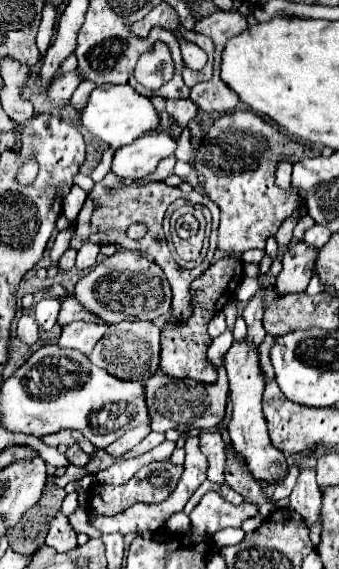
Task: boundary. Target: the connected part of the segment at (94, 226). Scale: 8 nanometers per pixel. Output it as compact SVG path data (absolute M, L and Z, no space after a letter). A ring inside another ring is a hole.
M106 174L106 178L92 188L92 192L88 194L88 198L86 198L86 202L84 202L84 206L82 206L76 222L74 222L74 238L72 238L70 246L78 250L82 244L92 242L92 244L100 244L100 246L102 244L118 244L124 250L134 250L134 240L128 240L126 228L132 222L144 222L146 228L148 228L148 232L146 232L146 236L140 242L136 242L136 250L148 254L164 270L164 274L166 274L166 278L168 278L168 282L172 286L172 310L170 310L168 322L186 322L192 316L190 282L200 277L200 274L206 271L206 266L208 266L210 260L213 260L217 249L220 209L206 195L200 194L196 190L184 194L178 188L166 186L164 182L154 182L154 184L148 184L148 186L136 186L136 184L132 184L128 188L116 190L118 184L120 184L120 178L116 174ZM176 198L184 198L192 204L205 205L212 213L212 230L209 237L209 249L206 258L204 258L204 262L192 270L184 270L184 268L180 268L176 263L171 256L163 231L164 212L166 212L166 208Z

